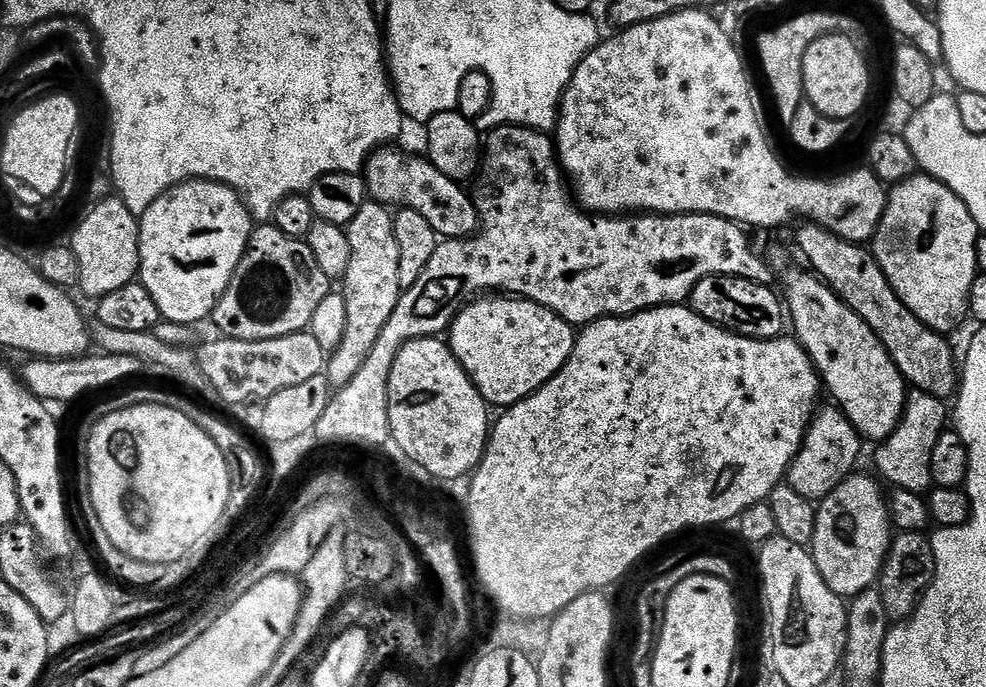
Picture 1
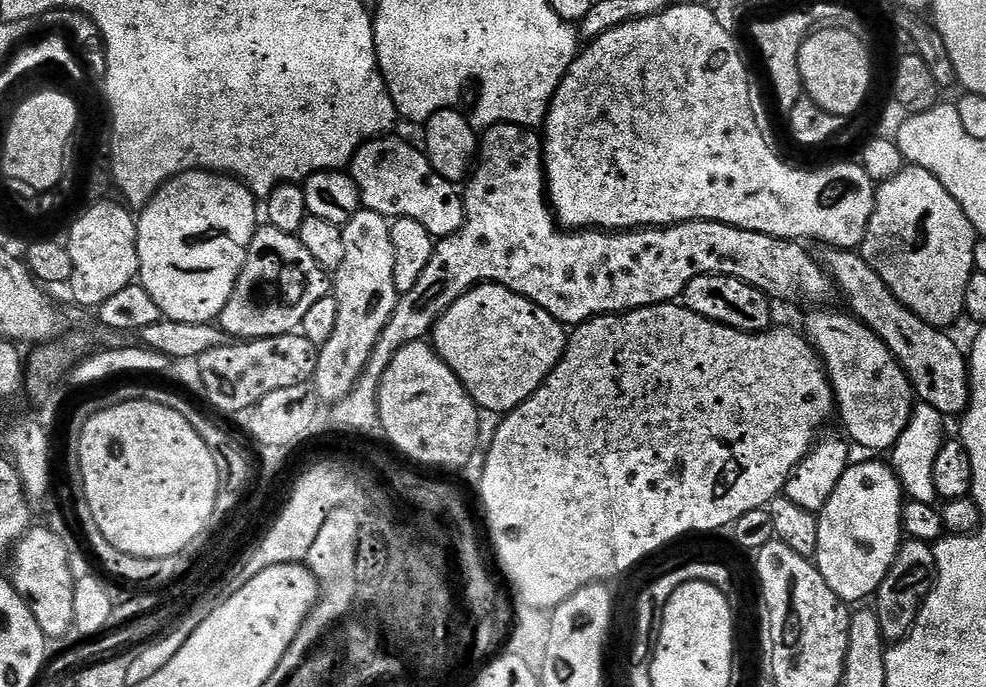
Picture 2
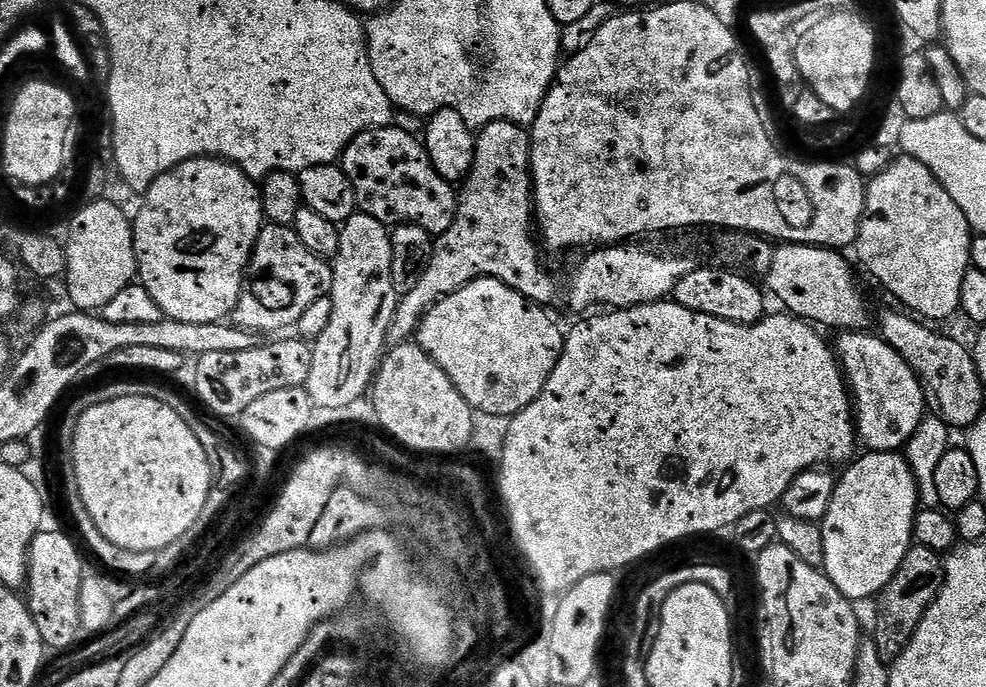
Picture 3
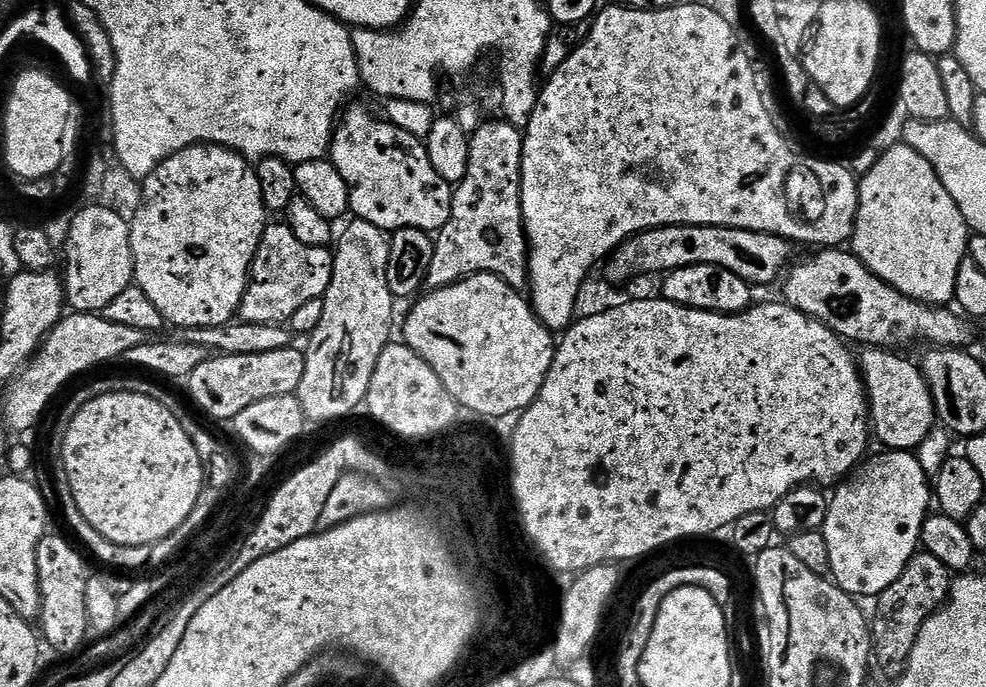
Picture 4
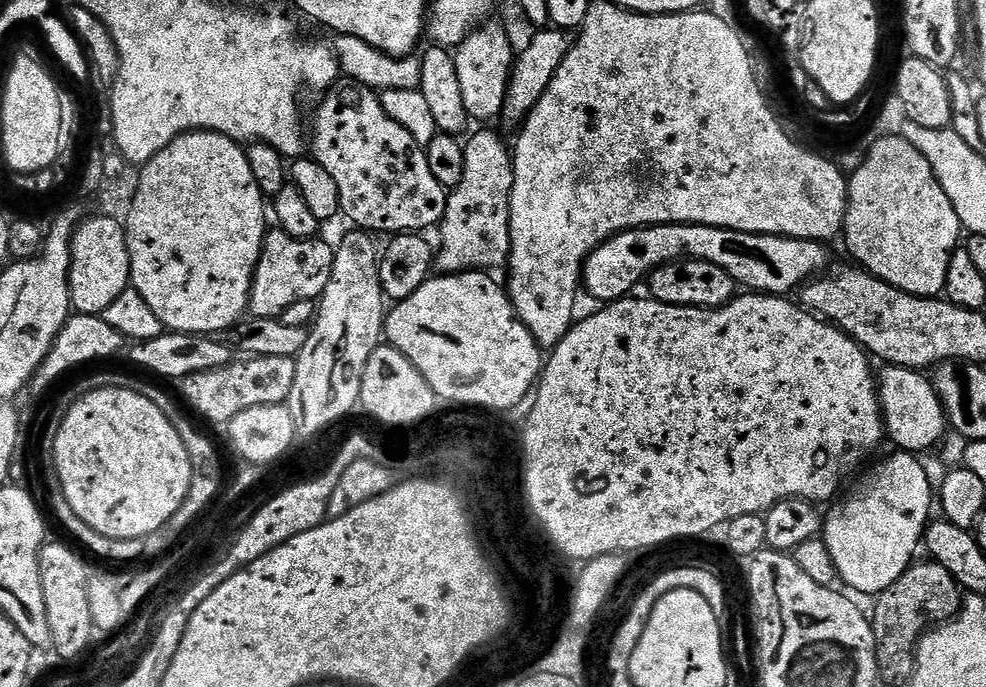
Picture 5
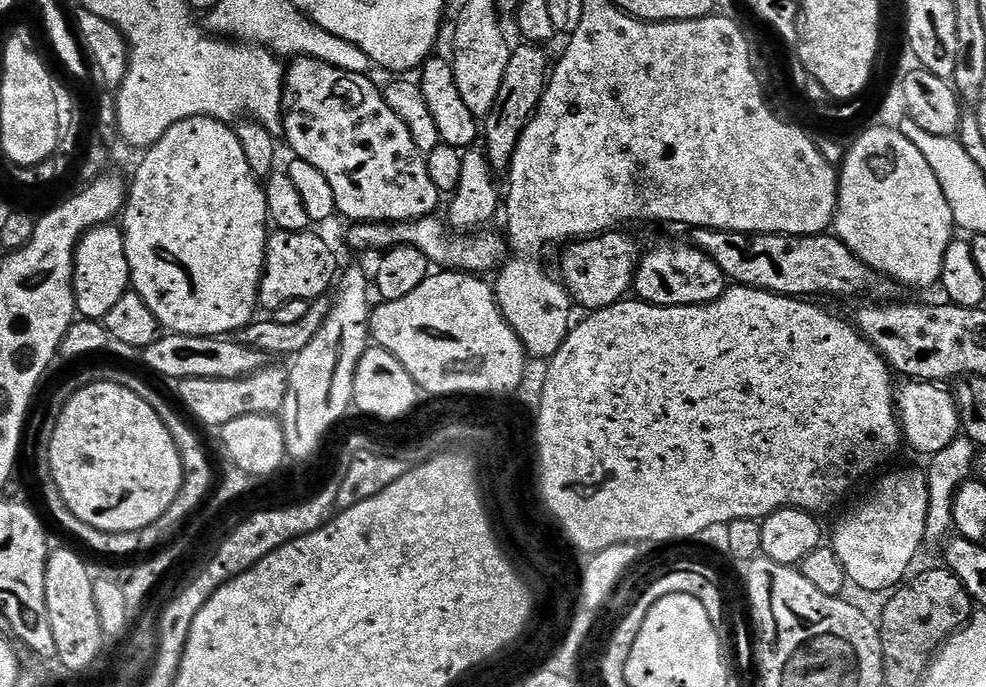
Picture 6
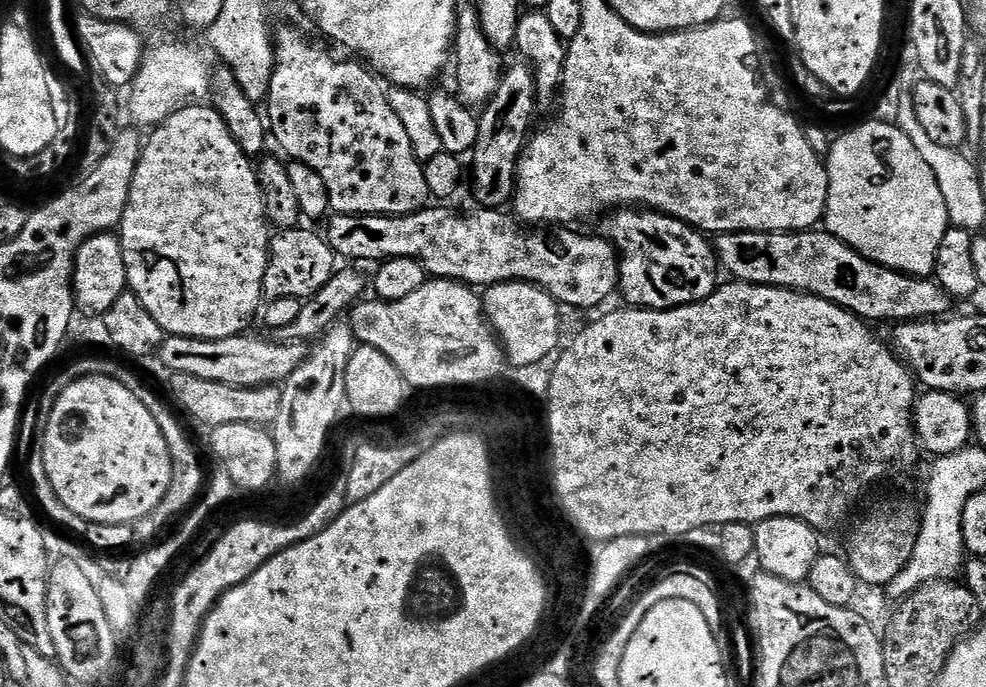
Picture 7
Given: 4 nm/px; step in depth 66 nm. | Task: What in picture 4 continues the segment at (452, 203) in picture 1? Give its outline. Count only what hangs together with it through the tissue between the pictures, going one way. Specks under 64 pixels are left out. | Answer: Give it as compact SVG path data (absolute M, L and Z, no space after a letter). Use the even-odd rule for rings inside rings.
M351 108L337 119L336 129L332 131L330 149L332 164L338 170L338 174L342 174L342 179L348 187L351 215L355 219L370 222L370 226L378 226L389 234L403 228L422 230L429 234L439 232L442 226L446 226L446 222L450 222L454 188L438 175L434 166L430 166L427 143L387 119L375 120L364 108Z

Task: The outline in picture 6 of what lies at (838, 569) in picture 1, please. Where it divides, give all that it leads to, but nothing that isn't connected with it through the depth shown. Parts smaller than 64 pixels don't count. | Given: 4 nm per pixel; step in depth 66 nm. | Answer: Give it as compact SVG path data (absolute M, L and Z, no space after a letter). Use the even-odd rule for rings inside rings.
M904 468L882 477L872 497L846 513L832 532L830 546L838 554L849 581L864 592L887 593L895 589L909 575L908 567L915 562L920 547L925 547L927 513L928 477L923 471Z

